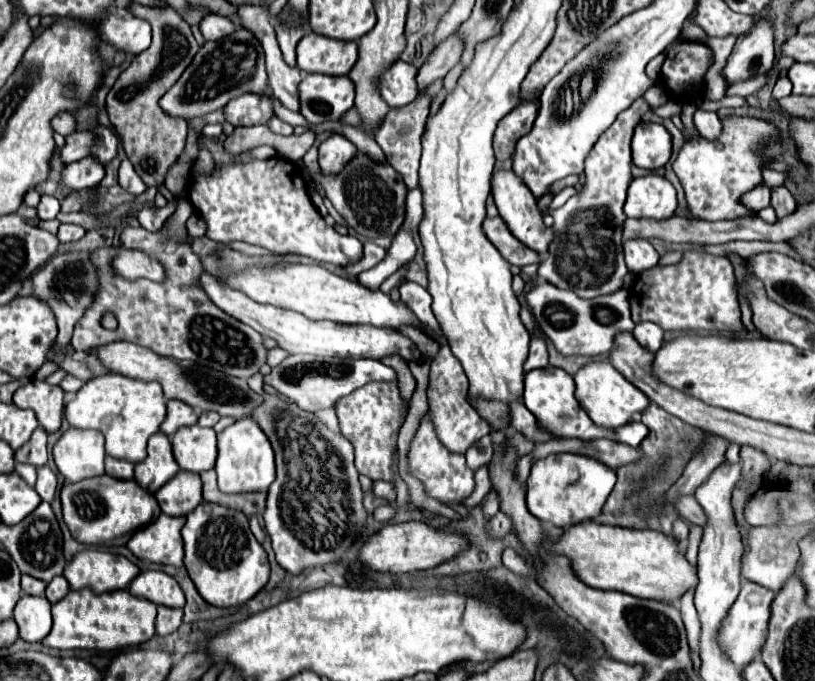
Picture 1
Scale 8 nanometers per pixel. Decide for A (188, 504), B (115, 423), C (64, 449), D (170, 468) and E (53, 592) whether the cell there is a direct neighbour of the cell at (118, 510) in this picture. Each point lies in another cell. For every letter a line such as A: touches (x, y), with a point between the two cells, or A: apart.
A: touches (156, 500)
B: apart
C: touches (84, 479)
D: touches (143, 486)
E: apart

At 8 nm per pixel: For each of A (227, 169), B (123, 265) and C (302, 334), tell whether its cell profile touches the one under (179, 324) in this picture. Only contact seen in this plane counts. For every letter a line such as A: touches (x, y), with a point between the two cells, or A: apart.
A: touches (190, 202)
B: touches (139, 277)
C: touches (222, 309)

